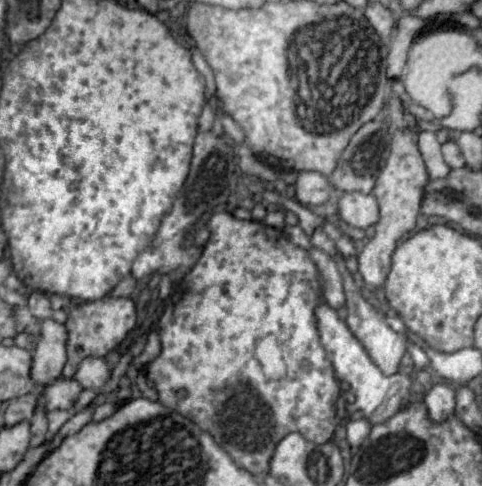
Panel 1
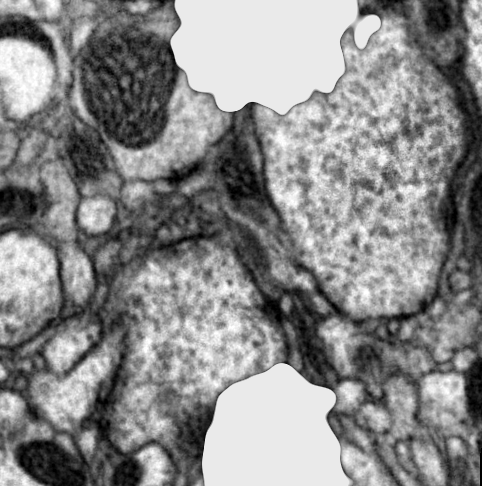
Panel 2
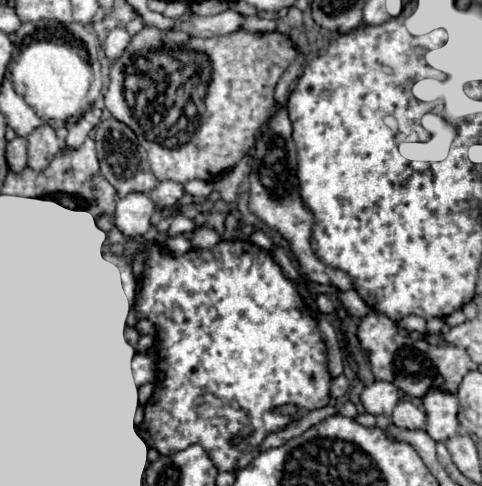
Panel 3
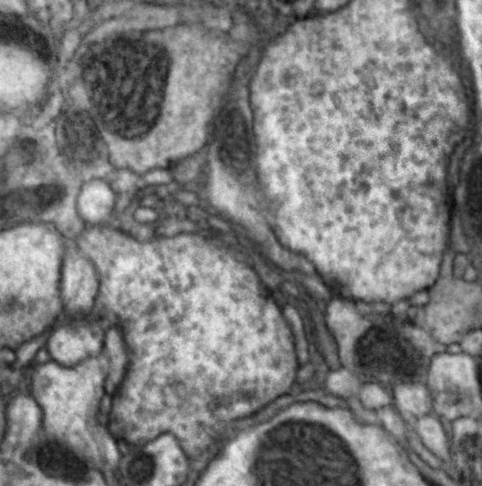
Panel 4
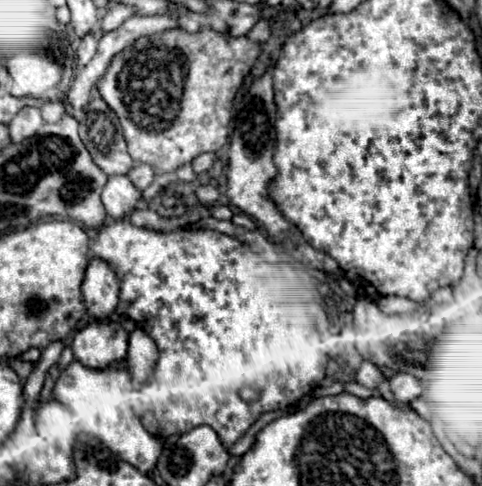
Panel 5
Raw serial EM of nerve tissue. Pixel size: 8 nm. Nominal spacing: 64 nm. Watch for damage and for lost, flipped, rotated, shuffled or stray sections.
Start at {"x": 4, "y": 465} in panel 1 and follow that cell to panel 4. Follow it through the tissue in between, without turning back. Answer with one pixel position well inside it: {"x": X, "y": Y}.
{"x": 430, "y": 430}

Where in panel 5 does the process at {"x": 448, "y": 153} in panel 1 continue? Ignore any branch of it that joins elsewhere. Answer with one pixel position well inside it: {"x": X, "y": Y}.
{"x": 27, "y": 123}

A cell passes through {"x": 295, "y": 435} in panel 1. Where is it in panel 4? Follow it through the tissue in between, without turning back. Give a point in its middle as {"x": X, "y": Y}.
{"x": 149, "y": 471}

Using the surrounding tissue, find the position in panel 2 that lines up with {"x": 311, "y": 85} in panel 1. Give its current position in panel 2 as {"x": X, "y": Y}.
{"x": 148, "y": 96}

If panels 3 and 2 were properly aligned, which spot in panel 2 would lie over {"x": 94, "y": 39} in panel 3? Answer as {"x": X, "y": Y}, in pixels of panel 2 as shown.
{"x": 58, "y": 36}

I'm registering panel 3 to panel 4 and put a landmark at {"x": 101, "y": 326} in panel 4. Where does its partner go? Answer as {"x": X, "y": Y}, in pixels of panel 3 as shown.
{"x": 135, "y": 334}

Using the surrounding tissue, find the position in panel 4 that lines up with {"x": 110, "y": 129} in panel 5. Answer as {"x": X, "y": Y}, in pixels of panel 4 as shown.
{"x": 88, "y": 131}

